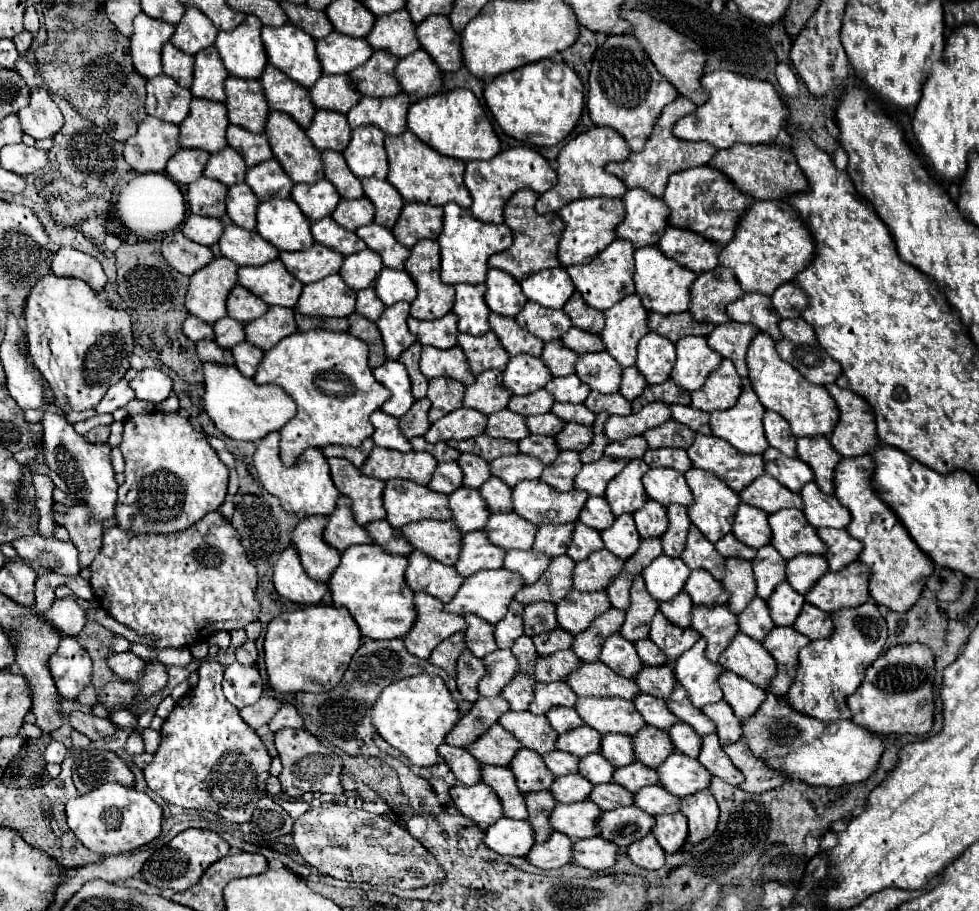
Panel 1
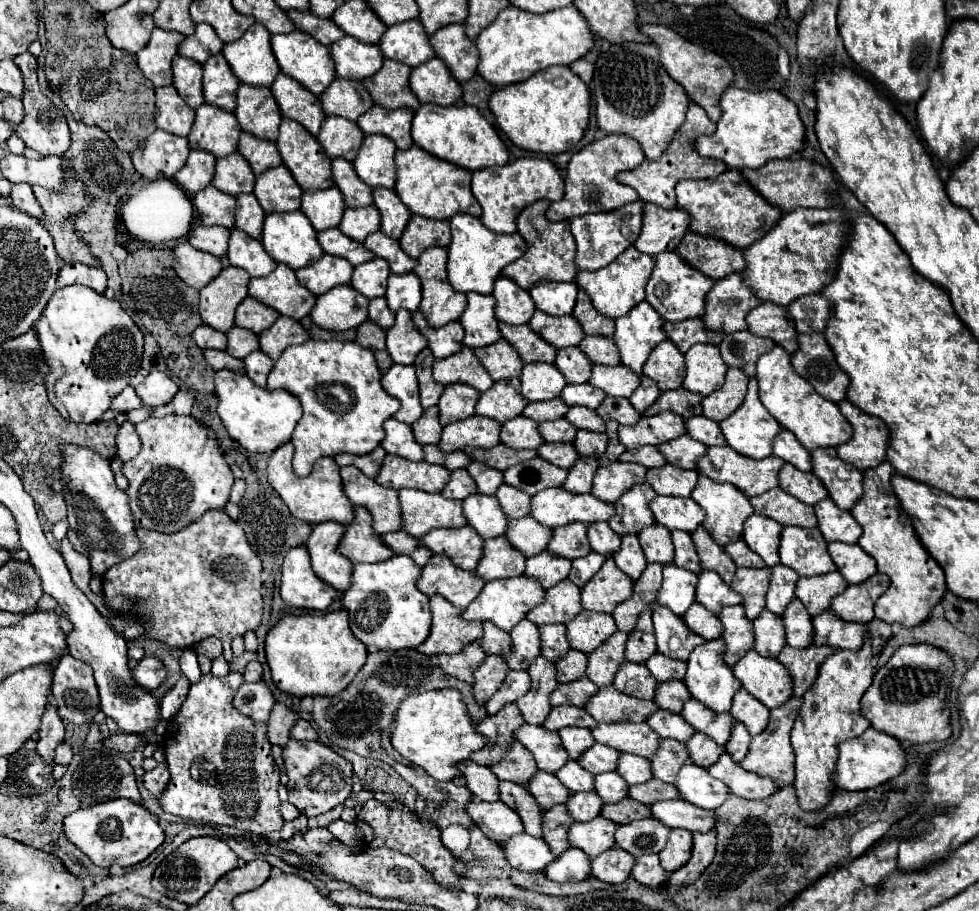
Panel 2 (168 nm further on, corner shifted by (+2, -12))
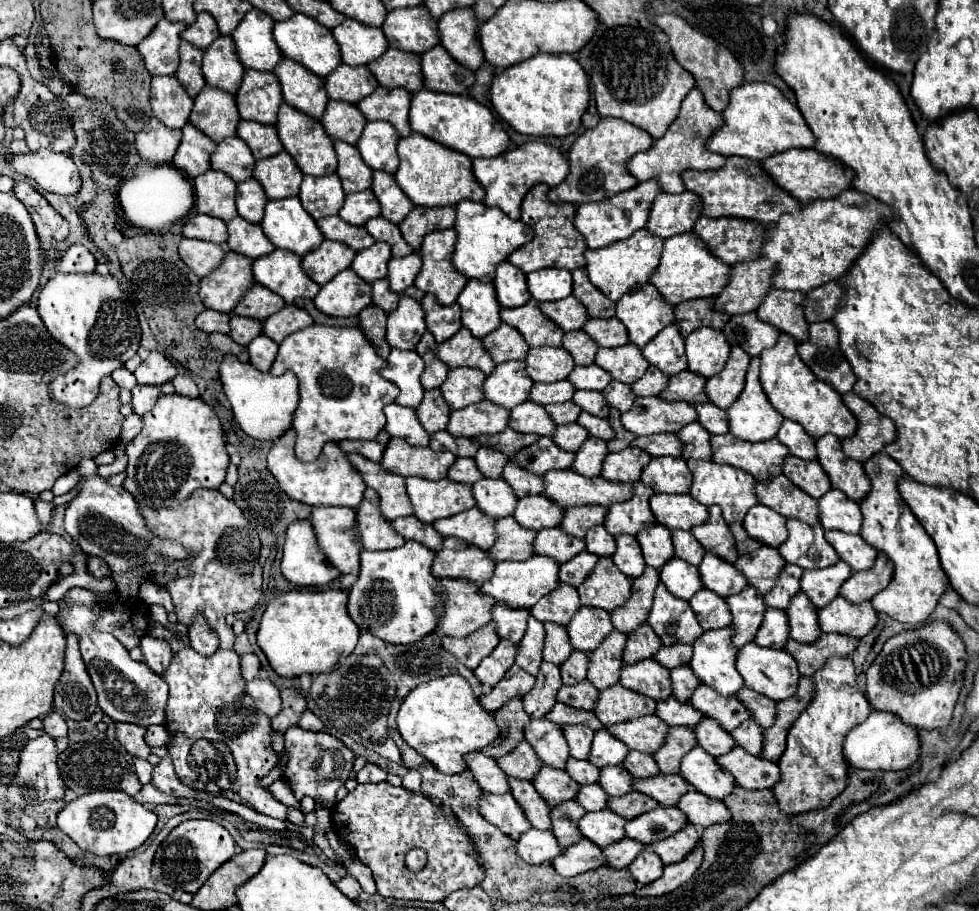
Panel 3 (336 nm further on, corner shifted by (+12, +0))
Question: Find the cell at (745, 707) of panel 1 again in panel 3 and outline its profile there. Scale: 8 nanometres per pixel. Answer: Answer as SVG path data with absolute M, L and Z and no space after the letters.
M742 688L736 694L746 708L752 712L752 718L762 726L762 728L770 728L772 720L776 718L776 702L768 700L768 696L760 696L758 692L752 692L748 688Z

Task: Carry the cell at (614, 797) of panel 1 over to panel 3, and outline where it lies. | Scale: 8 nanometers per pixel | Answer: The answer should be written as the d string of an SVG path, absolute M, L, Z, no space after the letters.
M628 792L626 796L620 798L610 798L608 800L608 810L624 816L624 818L636 818L648 810L658 808L660 804L656 800L652 800L650 796L642 794L642 792Z

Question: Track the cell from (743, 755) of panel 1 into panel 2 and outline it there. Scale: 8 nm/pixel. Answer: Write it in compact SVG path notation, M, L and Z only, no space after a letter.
M792 696L790 700L786 700L786 704L770 710L770 722L768 722L766 730L752 736L748 754L740 762L742 768L746 768L748 772L754 772L758 776L770 776L778 784L778 788L794 782L794 752L792 752L792 746L790 746L790 730L794 726L796 716L798 716L800 704L802 704L802 698Z

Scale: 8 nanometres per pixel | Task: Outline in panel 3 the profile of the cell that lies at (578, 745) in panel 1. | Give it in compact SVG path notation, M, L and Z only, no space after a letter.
M598 730L592 742L592 752L590 752L590 762L598 768L604 766L620 766L624 764L628 756L628 746L612 736L608 730Z

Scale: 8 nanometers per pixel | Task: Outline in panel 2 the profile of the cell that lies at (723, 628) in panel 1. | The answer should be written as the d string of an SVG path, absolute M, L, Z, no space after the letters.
M742 606L722 608L722 612L718 612L718 620L724 628L724 632L720 636L726 644L724 662L732 668L754 644L752 622L746 618Z

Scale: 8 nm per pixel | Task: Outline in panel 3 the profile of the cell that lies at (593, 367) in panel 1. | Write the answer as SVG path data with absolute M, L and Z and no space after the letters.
M624 344L618 348L600 348L596 354L596 364L612 374L612 378L634 384L648 370L648 362L634 344Z

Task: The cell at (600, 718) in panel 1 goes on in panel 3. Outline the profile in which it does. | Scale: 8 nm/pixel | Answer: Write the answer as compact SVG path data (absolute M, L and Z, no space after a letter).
M644 716L630 722L614 724L608 728L610 734L620 738L630 750L654 754L666 740L668 724L664 724L658 716Z

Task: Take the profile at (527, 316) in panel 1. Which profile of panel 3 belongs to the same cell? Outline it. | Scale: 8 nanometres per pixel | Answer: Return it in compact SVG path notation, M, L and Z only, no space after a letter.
M568 296L558 302L542 302L540 310L548 318L552 318L564 332L580 330L586 324L586 320L590 318L586 308L582 304L578 304L578 300L574 296Z

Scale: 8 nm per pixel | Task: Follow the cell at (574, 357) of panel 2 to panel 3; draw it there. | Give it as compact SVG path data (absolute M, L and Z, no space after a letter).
M584 330L566 332L562 346L572 354L574 362L580 364L580 366L592 364L594 362L594 356L598 352L598 344Z

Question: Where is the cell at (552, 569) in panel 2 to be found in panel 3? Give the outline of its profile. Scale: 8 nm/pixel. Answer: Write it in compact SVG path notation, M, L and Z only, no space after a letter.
M560 526L540 530L536 536L536 542L534 542L536 554L550 556L560 564L568 562L570 558L574 558L584 548L586 548L586 544L582 538L576 540L576 536L564 536L564 532L560 532Z

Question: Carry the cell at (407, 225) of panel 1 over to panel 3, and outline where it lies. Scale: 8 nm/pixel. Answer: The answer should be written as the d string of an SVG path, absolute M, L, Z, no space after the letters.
M416 206L398 226L400 226L400 232L402 232L404 240L414 250L420 250L422 240L424 240L424 236L428 232L452 228L454 220L456 220L454 206L444 206L444 208L424 208L424 206Z

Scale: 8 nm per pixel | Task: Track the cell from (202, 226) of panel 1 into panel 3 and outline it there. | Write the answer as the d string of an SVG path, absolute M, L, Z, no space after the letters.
M196 214L192 216L186 224L182 234L186 238L196 238L196 240L206 240L206 242L214 242L214 244L224 244L228 240L228 232L226 232L226 222L214 216L206 216L206 214Z

